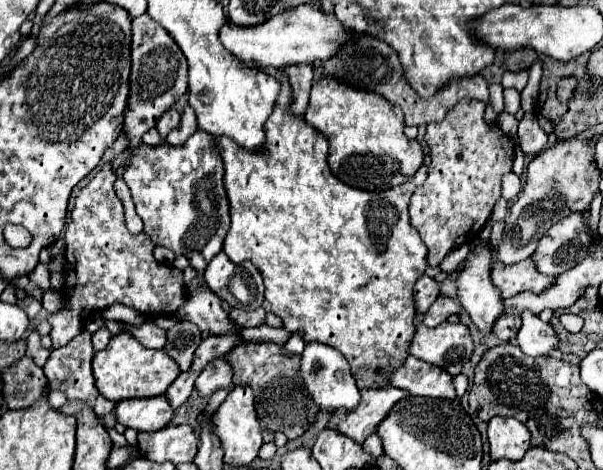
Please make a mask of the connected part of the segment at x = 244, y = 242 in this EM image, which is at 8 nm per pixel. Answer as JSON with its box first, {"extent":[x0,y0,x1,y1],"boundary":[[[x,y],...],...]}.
{"extent":[214,67,428,389],"boundary":[[[260,67],[260,69],[280,81],[280,93],[278,93],[274,111],[272,111],[272,115],[268,117],[268,121],[264,125],[264,133],[266,133],[264,149],[250,151],[246,147],[240,147],[238,143],[234,143],[226,135],[214,139],[216,141],[216,147],[218,147],[220,155],[222,155],[222,161],[224,161],[224,187],[226,187],[226,195],[228,195],[228,201],[230,201],[230,219],[232,219],[232,225],[230,225],[230,229],[226,233],[226,239],[224,239],[224,253],[234,263],[252,261],[256,265],[256,269],[262,273],[262,279],[264,279],[264,285],[266,285],[266,301],[270,303],[272,313],[282,319],[284,327],[290,333],[302,333],[306,343],[318,341],[318,343],[324,343],[324,345],[330,345],[330,347],[338,349],[346,357],[346,361],[350,363],[352,375],[356,379],[358,389],[388,387],[386,375],[392,369],[396,369],[396,365],[402,365],[402,361],[408,357],[408,341],[412,341],[414,315],[416,315],[416,311],[412,309],[412,285],[416,283],[414,281],[414,275],[418,275],[418,269],[422,273],[426,269],[426,253],[428,251],[426,251],[426,245],[422,243],[420,235],[416,233],[416,229],[412,229],[412,225],[410,225],[408,203],[410,203],[410,197],[416,191],[416,187],[422,185],[422,181],[426,181],[428,167],[422,165],[416,171],[416,175],[410,177],[404,185],[392,187],[388,191],[362,191],[362,189],[356,189],[356,187],[350,187],[350,185],[340,183],[332,175],[332,171],[328,169],[328,163],[326,163],[326,157],[328,157],[328,139],[322,133],[318,133],[316,129],[312,129],[312,125],[308,125],[304,121],[304,117],[296,117],[290,111],[290,105],[292,105],[294,99],[292,99],[292,87],[288,83],[286,73],[284,71],[276,71],[272,67]]]}

